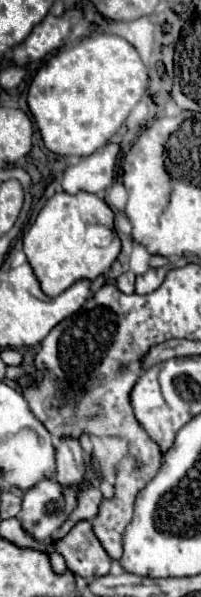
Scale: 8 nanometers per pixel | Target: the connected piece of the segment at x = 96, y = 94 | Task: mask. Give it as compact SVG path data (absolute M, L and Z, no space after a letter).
M94 35L82 39L72 47L64 47L60 53L50 57L46 65L31 80L27 104L32 113L44 145L48 151L56 155L92 155L100 147L104 147L110 137L120 129L132 107L144 97L148 89L148 73L144 63L140 61L138 51L118 35Z

